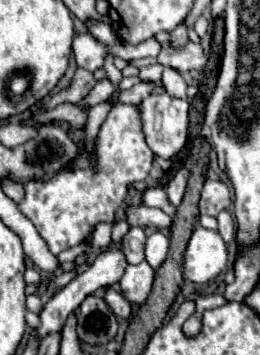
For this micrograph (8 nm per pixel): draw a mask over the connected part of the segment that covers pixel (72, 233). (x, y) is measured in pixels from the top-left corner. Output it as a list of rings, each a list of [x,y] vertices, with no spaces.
[[[116,104],[110,110],[110,114],[104,120],[100,134],[98,134],[98,164],[96,164],[96,168],[90,166],[88,152],[84,148],[80,148],[78,162],[74,166],[70,166],[68,170],[62,170],[50,182],[28,182],[24,186],[26,196],[18,208],[28,220],[32,220],[38,234],[46,240],[50,252],[58,254],[66,248],[72,248],[72,246],[78,246],[80,242],[84,242],[84,238],[88,236],[92,226],[96,226],[98,222],[112,222],[116,210],[122,206],[122,202],[126,198],[128,184],[146,180],[148,172],[152,168],[152,162],[154,162],[154,152],[148,148],[148,144],[144,140],[144,132],[142,132],[142,124],[140,124],[140,108],[134,104]]]

